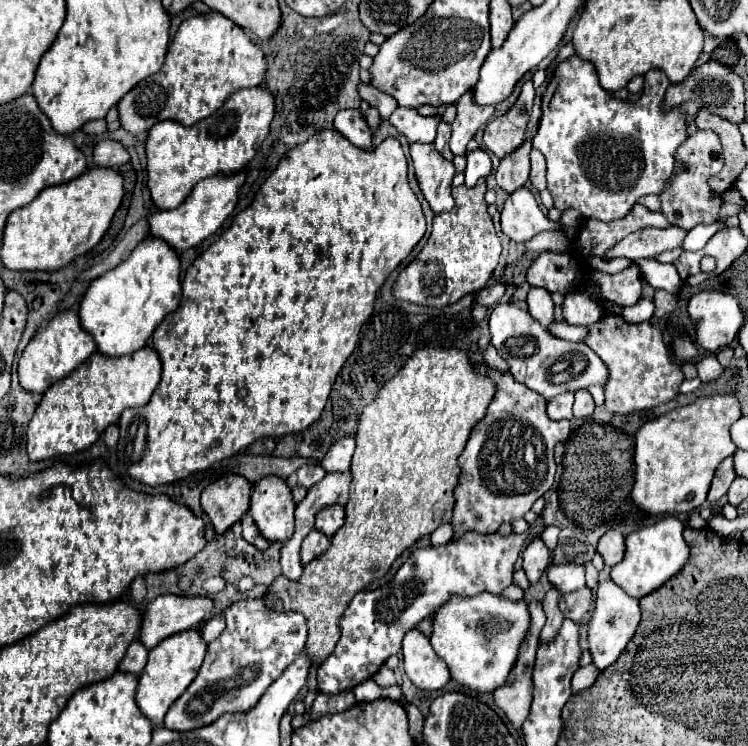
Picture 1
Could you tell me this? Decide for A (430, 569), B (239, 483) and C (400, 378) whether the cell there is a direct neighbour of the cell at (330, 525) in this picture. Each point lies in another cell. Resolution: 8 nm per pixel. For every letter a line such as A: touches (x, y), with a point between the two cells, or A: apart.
A: apart
B: apart
C: touches (343, 525)

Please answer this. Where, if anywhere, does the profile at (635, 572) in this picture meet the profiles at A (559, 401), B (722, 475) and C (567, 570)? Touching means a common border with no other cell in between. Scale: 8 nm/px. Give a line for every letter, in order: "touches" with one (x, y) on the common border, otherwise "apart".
A: apart
B: apart
C: apart

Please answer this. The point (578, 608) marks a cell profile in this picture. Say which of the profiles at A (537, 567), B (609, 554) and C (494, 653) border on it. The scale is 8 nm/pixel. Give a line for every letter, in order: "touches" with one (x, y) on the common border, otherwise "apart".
A: apart
B: apart
C: apart

